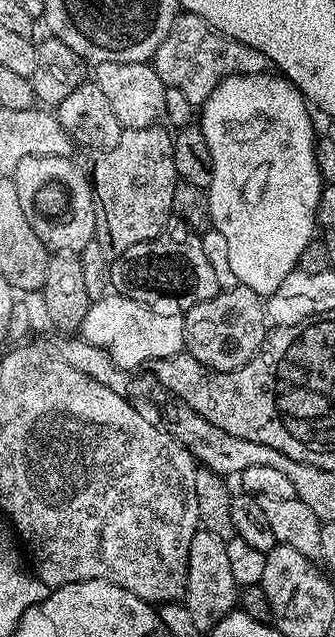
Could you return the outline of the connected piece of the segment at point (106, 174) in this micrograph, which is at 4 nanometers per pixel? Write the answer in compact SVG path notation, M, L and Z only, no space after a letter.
M154 125L143 129L122 130L119 145L115 145L115 149L110 151L100 152L94 159L97 160L93 163L93 171L91 167L93 193L100 214L103 216L103 231L109 234L108 246L114 252L126 251L131 249L131 245L139 245L143 241L153 239L170 226L173 198L179 180L175 169L173 135L164 126Z

